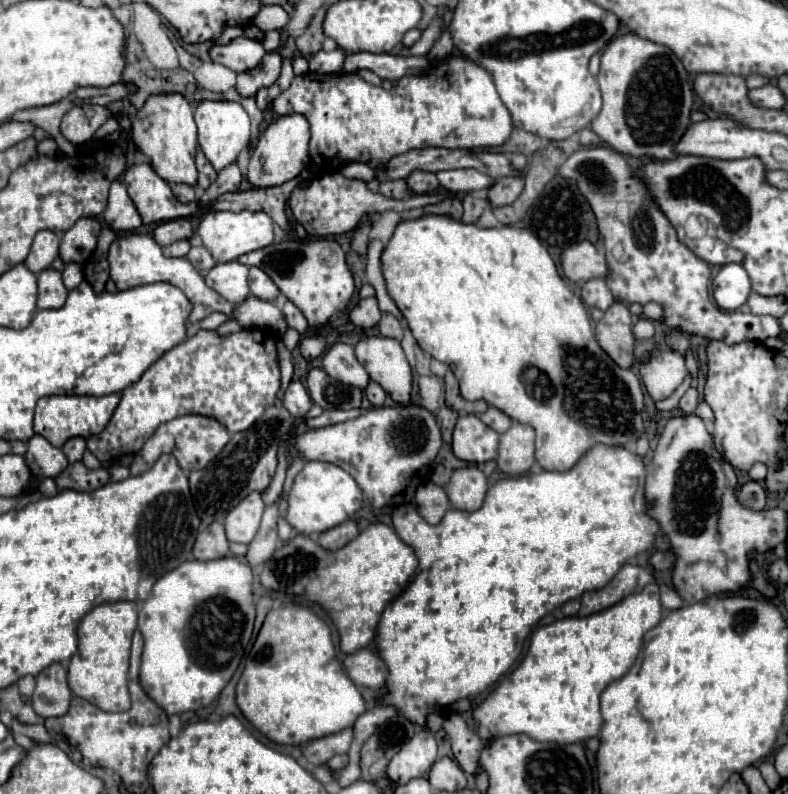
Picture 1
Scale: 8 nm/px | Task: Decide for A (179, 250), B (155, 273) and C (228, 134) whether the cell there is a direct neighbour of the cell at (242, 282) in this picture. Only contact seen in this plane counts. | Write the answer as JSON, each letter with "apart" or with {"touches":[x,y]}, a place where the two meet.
{"A":"apart","B":{"touches":[217,291]},"C":"apart"}

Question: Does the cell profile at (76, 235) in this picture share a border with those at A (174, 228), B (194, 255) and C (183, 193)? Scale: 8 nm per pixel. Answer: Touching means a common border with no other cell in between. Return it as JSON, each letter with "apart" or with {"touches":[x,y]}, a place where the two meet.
{"A":"apart","B":"apart","C":"apart"}

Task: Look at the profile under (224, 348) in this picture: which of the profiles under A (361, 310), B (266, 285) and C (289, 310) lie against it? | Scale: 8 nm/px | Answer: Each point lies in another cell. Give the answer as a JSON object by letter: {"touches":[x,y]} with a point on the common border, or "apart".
{"A":"apart","B":"apart","C":"apart"}

